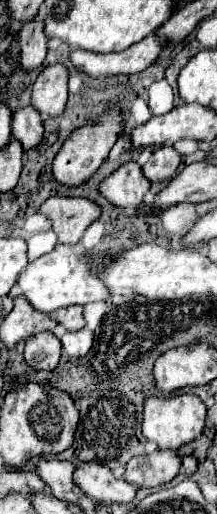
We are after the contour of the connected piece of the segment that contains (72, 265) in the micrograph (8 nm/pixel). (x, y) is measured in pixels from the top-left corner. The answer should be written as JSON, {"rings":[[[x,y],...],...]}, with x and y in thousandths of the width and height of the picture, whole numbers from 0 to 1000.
{"rings":[[[567,446],[548,453],[484,457],[447,481],[429,481],[419,488],[392,488],[392,492],[382,492],[382,481],[364,481],[364,477],[263,477],[235,492],[143,508],[134,519],[106,523],[106,531],[78,543],[78,554],[97,558],[97,574],[180,609],[235,609],[281,597],[401,593],[429,586],[493,582],[502,566],[429,531],[429,516],[447,508],[465,508],[475,496],[493,496],[493,504],[502,504],[502,500],[539,496],[548,488],[567,488],[576,473],[604,465],[613,465],[613,453],[594,446]]]}

